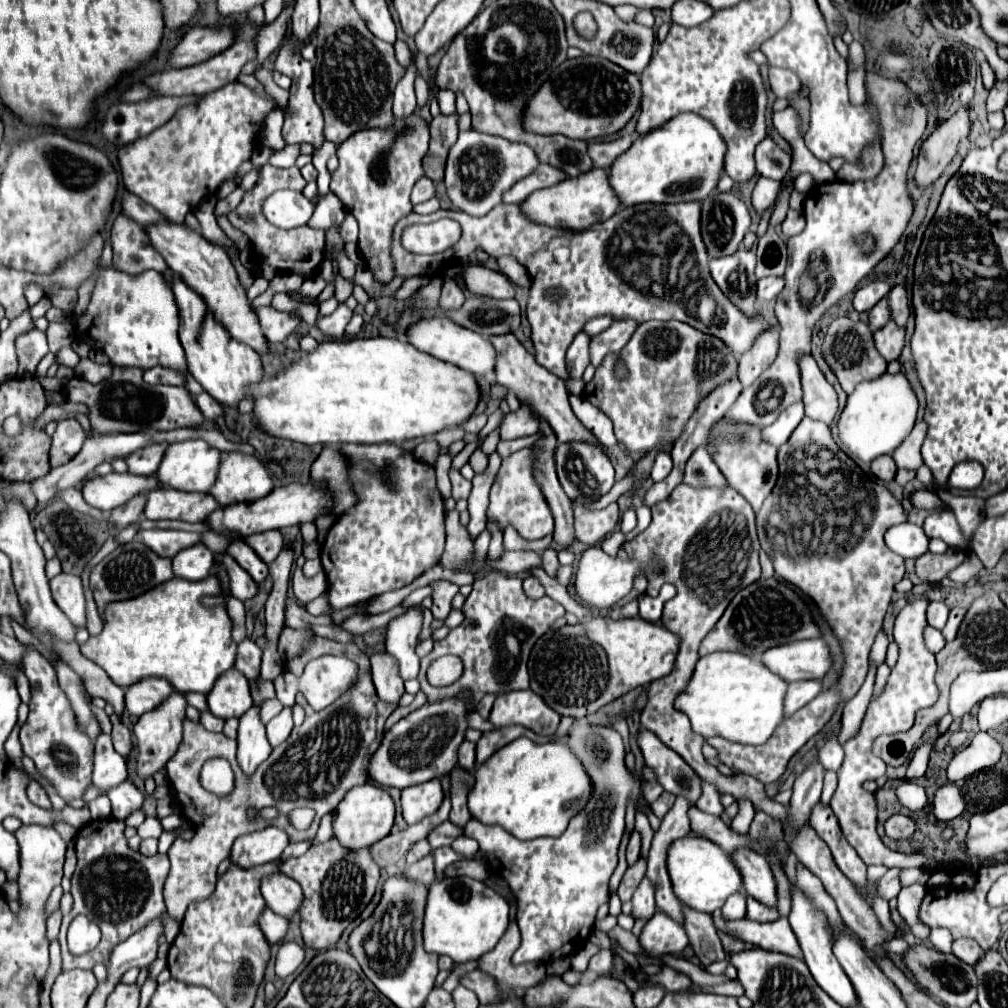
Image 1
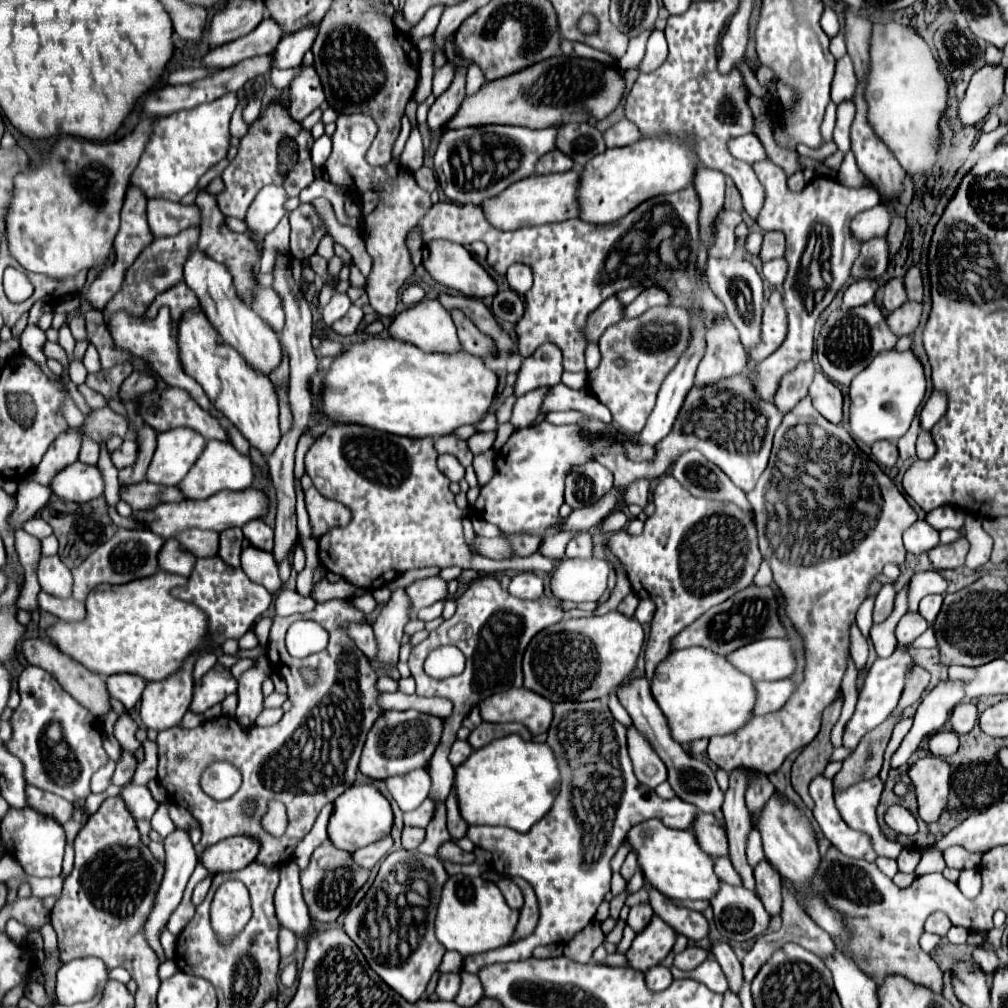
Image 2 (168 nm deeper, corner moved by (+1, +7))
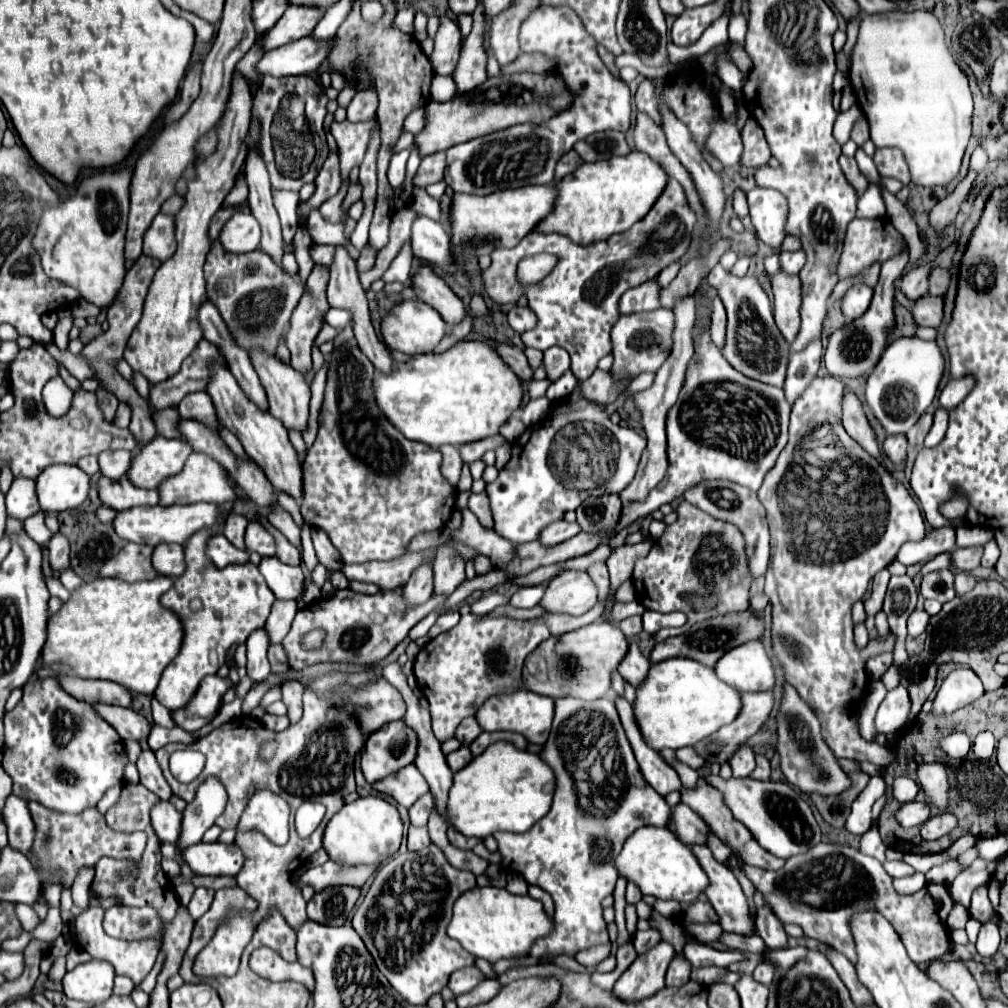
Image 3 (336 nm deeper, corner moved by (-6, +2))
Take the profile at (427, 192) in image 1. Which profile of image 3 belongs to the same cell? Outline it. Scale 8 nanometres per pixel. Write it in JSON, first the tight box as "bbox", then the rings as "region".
{"bbox":[412,152,446,188],"region":[[[444,152],[424,156],[416,176],[412,178],[412,184],[418,188],[426,188],[428,184],[440,182],[440,180],[444,180],[444,170],[446,170],[446,154]]]}

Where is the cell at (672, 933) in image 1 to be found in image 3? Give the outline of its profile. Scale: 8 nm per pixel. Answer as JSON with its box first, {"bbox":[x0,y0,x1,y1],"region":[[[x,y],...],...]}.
{"bbox":[614,940,674,1000],"region":[[[660,940],[652,950],[640,954],[614,984],[614,994],[622,1000],[644,1000],[664,988],[664,974],[674,958],[670,942]]]}

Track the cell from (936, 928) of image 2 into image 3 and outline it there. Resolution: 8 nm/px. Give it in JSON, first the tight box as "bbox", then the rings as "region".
{"bbox":[948,904,970,930],"region":[[[954,904],[952,912],[948,914],[948,928],[950,930],[962,930],[964,924],[968,922],[968,918],[970,918],[970,912],[962,904]]]}

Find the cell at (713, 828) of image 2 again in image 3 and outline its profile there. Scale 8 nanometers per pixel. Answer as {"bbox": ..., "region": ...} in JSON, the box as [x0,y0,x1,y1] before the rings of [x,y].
{"bbox":[670,804,710,846],"region":[[[678,804],[672,810],[672,826],[670,830],[674,834],[680,834],[680,838],[684,838],[684,842],[688,842],[688,846],[696,846],[696,844],[706,844],[708,842],[708,834],[710,834],[710,826],[688,806]]]}

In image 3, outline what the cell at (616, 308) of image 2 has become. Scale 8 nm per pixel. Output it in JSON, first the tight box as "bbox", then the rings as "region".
{"bbox":[620,280,660,316],"region":[[[656,280],[640,284],[640,286],[632,288],[632,290],[628,290],[620,298],[620,314],[628,316],[628,314],[648,312],[648,310],[660,308],[660,304],[658,304],[658,292],[660,292],[660,286],[656,284]]]}

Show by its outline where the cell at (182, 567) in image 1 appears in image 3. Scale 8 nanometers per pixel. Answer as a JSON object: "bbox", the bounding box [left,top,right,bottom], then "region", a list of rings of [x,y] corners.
{"bbox":[152,546,186,576],"region":[[[156,546],[156,554],[152,554],[152,566],[156,566],[156,572],[162,576],[182,576],[186,572],[184,546]]]}

